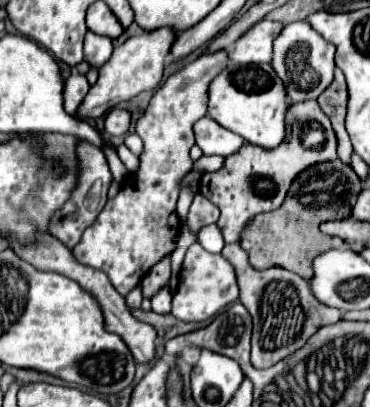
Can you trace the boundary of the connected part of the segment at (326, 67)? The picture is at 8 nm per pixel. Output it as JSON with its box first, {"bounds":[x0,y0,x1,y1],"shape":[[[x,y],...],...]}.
{"bounds":[271,22,335,102],"shape":[[[293,22],[279,32],[279,36],[273,40],[273,60],[271,66],[275,68],[275,74],[287,84],[287,96],[291,102],[301,100],[315,100],[333,80],[333,62],[335,46],[323,40],[321,36],[315,36],[313,28],[307,22]]]}

